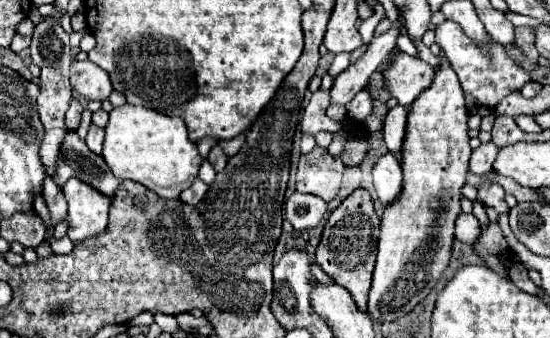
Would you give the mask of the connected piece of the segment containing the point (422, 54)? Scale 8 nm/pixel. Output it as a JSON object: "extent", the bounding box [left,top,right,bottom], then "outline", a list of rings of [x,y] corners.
{"extent":[413,40,441,67],"outline":[[[415,40],[413,41],[415,47],[419,51],[419,58],[423,60],[424,62],[428,63],[432,67],[438,66],[441,64],[441,60],[439,60],[439,57],[432,54],[429,47],[425,46],[421,40]]]}

